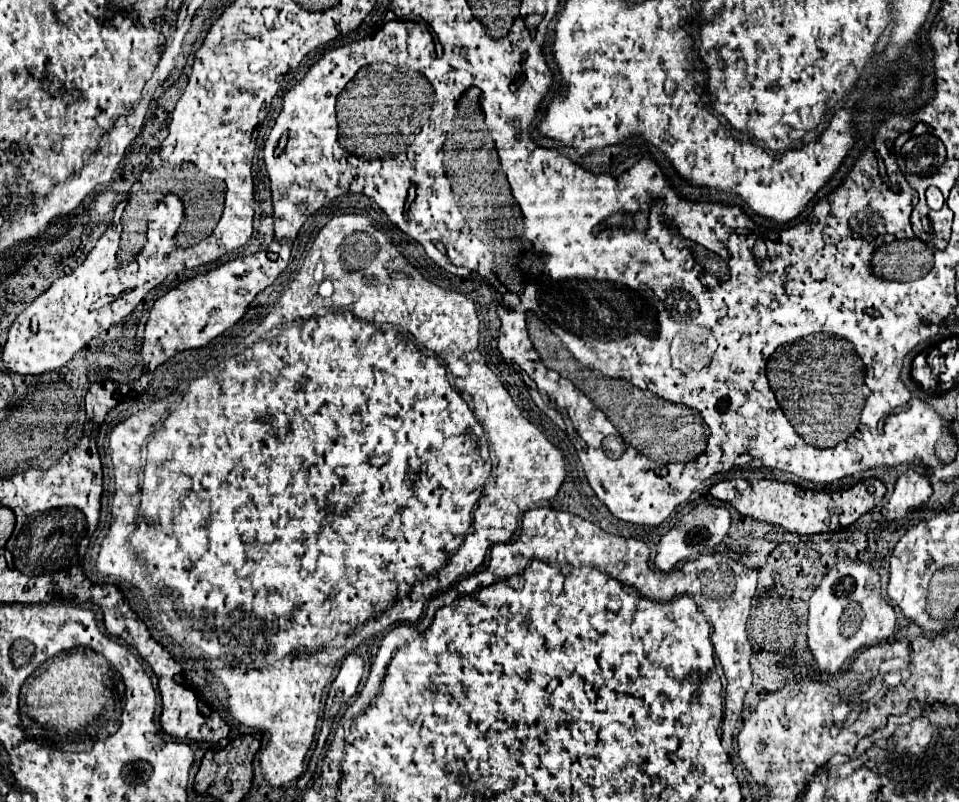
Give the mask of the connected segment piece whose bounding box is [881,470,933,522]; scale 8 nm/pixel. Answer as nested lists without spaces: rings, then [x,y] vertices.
[[[909,470],[909,472],[899,476],[889,502],[881,510],[881,516],[889,522],[891,520],[901,520],[909,512],[925,508],[931,492],[933,490],[931,490],[929,480],[921,474],[917,474],[915,470]]]

